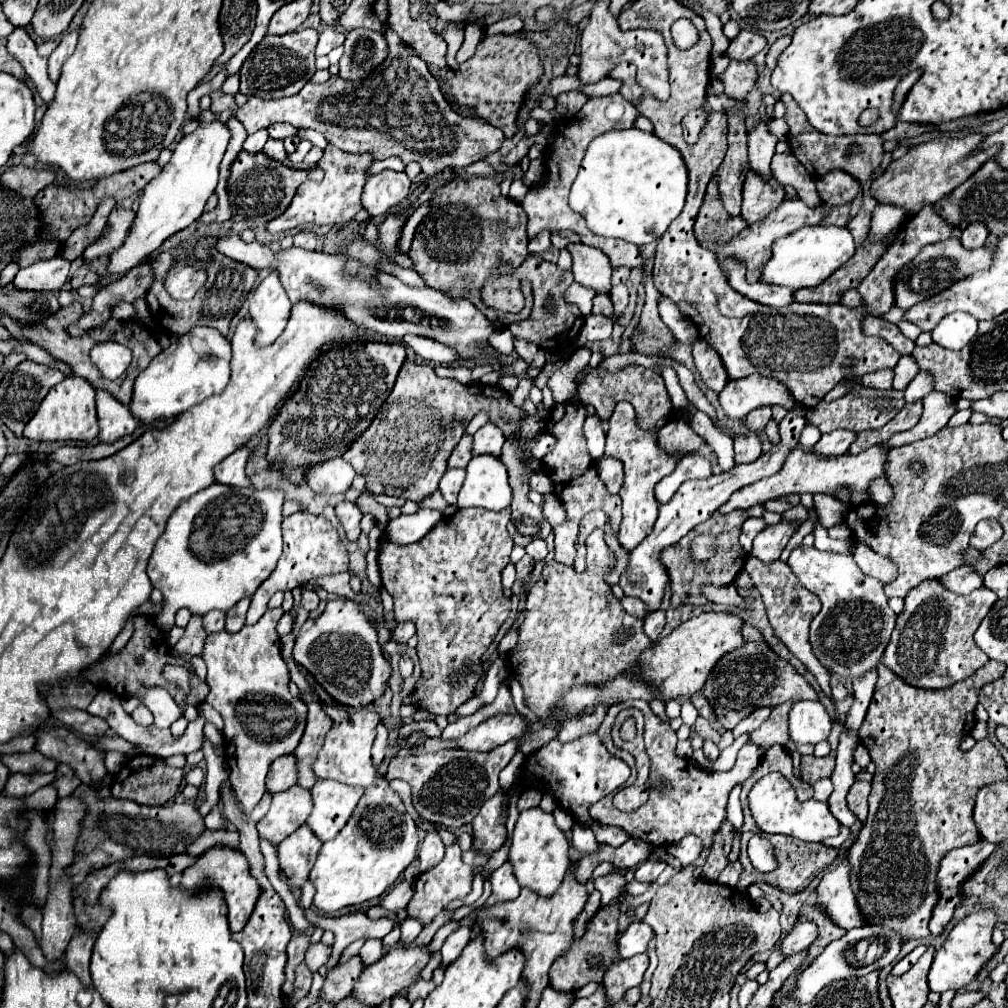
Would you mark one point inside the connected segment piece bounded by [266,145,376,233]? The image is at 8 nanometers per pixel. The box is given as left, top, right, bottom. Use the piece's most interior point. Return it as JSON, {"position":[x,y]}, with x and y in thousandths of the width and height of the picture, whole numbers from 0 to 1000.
{"position":[334,196]}

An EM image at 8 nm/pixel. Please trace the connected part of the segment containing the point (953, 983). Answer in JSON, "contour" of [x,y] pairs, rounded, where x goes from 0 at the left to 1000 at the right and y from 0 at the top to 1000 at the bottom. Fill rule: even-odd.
{"contour":[[[980,900],[980,902],[970,902],[970,904],[960,906],[954,914],[946,918],[946,922],[940,926],[938,934],[927,947],[927,953],[921,965],[923,983],[931,983],[931,985],[952,983],[968,971],[968,967],[992,943],[992,939],[984,936],[984,922],[988,914],[990,914],[990,906],[984,900]]]}

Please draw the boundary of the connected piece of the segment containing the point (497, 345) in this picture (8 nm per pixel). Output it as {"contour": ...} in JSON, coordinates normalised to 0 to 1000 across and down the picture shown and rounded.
{"contour":[[[504,325],[493,328],[486,334],[486,341],[495,349],[506,351],[510,348],[509,332]]]}

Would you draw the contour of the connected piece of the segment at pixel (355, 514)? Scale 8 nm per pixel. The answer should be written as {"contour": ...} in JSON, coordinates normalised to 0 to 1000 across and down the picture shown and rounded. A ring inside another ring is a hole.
{"contour":[[[339,497],[333,501],[333,511],[335,511],[335,515],[343,527],[345,537],[353,537],[357,531],[357,515],[359,515],[357,505],[351,499]]]}

